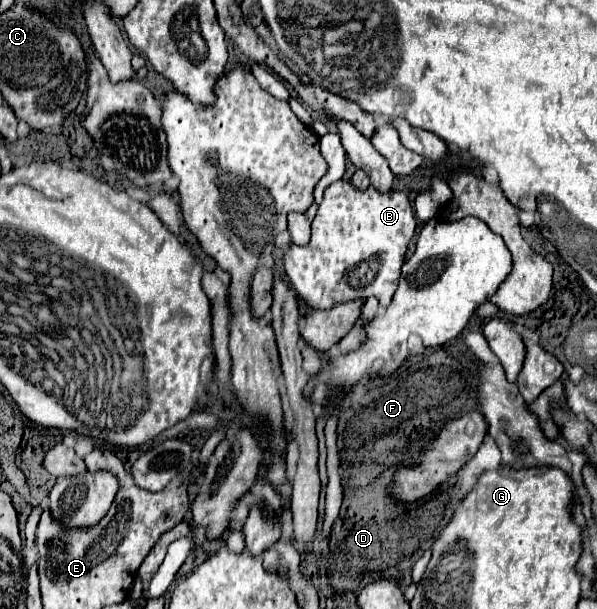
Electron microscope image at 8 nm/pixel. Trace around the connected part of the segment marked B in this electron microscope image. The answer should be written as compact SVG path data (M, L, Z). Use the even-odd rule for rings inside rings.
M337 181L325 189L323 201L317 209L317 215L311 225L311 241L305 247L291 245L285 251L285 273L289 277L291 289L305 301L309 309L331 309L337 303L355 301L363 297L375 295L381 303L381 307L387 307L397 291L401 267L405 263L405 255L409 249L409 241L415 235L417 219L411 209L411 203L405 193L393 191L393 193L379 193L375 187L369 187L365 191L359 191L355 187L349 187L347 181ZM371 261L379 261L377 275L371 283Z

